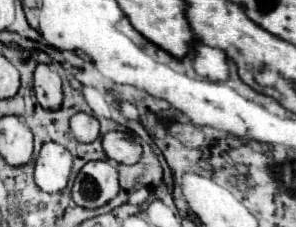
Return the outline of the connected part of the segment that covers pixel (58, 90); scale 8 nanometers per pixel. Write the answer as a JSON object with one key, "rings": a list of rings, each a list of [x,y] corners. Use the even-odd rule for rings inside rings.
{"rings":[[[38,64],[34,72],[34,90],[42,108],[56,110],[62,104],[62,80],[48,64]]]}

